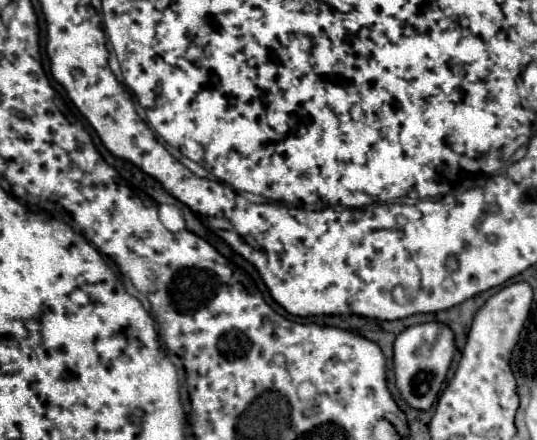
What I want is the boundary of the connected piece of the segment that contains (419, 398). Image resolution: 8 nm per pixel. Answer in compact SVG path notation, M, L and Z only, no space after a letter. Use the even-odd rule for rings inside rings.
M437 321L407 327L395 339L393 365L395 365L395 375L397 375L397 387L403 395L403 399L411 407L429 409L435 403L455 351L457 351L457 347L455 347L453 331L445 323L437 323Z

